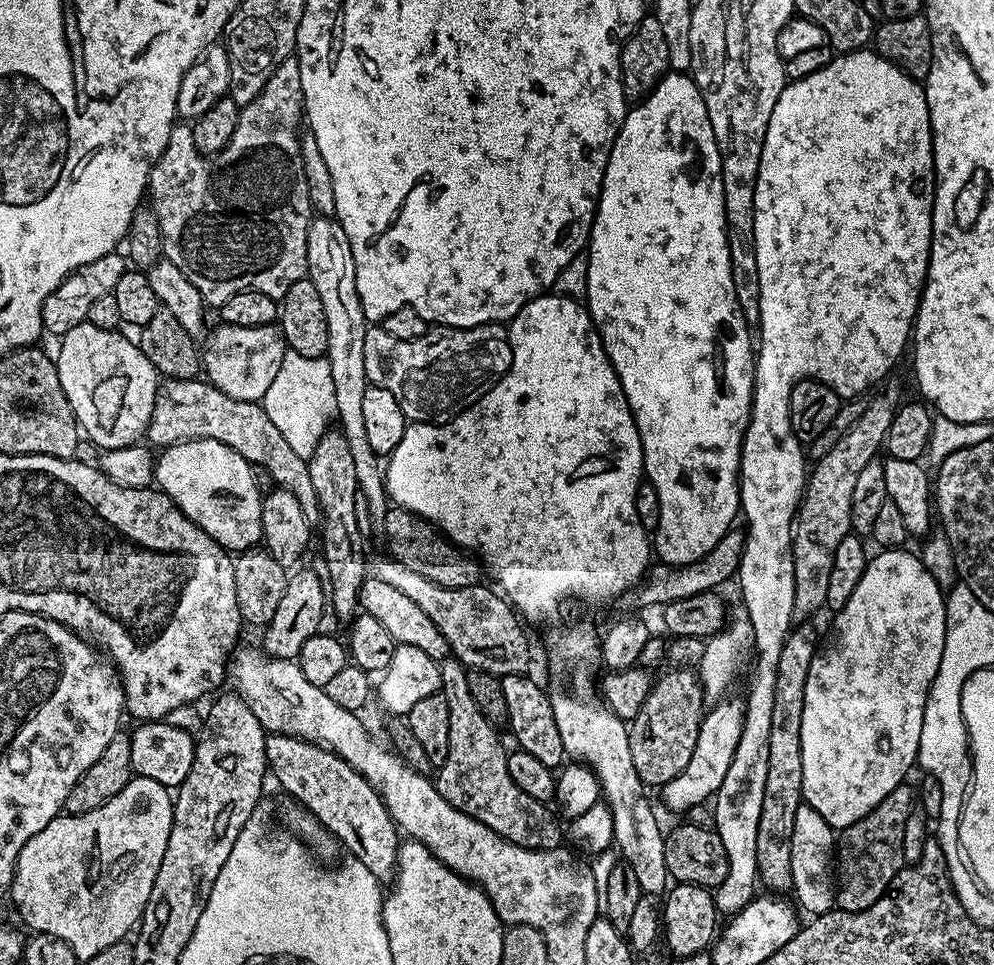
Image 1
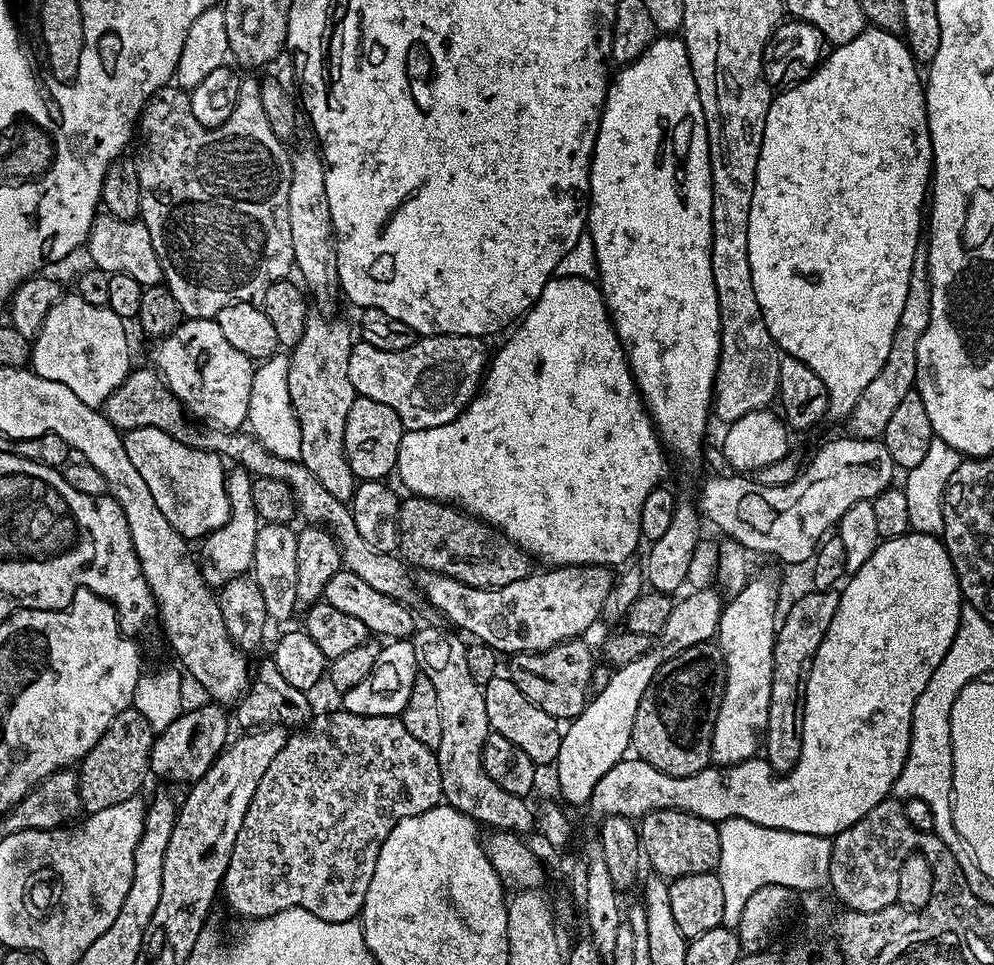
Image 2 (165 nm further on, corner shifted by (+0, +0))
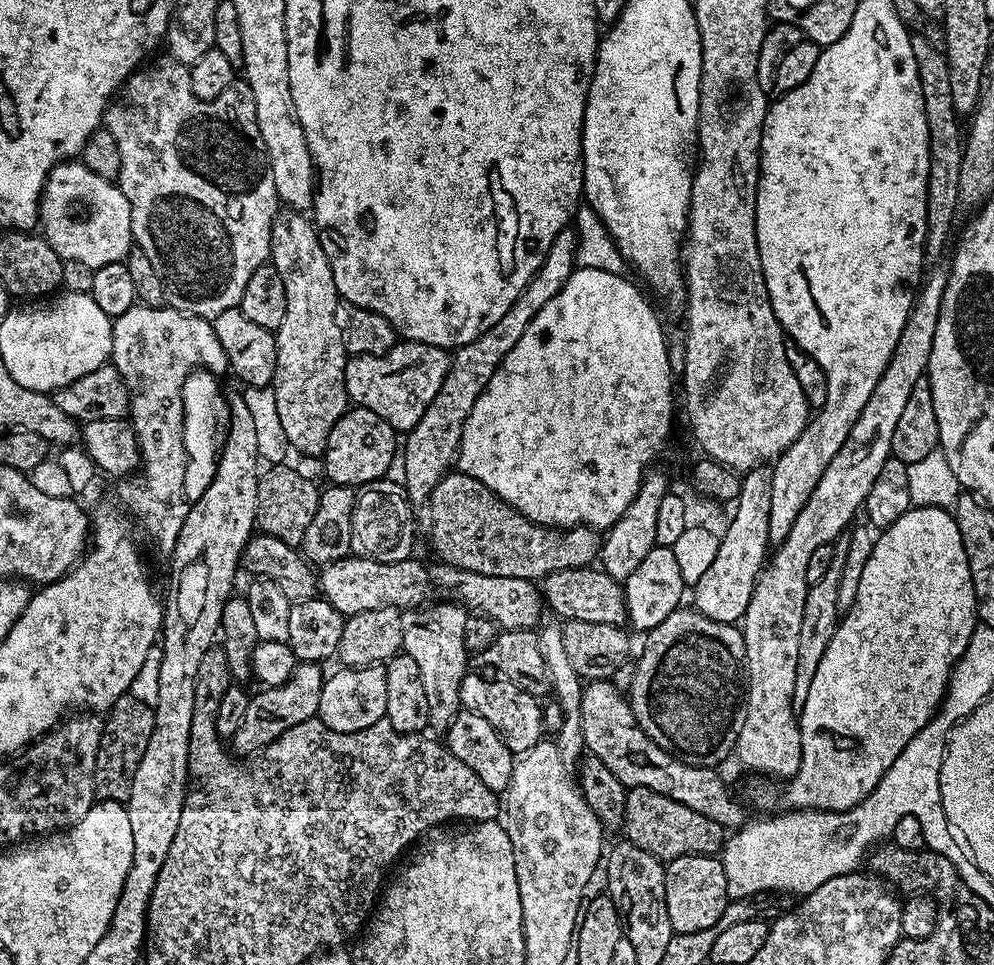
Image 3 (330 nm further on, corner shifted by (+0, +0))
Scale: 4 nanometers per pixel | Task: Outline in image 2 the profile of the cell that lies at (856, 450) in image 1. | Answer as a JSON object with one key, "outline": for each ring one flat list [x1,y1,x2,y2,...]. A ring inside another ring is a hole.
{"outline":[[921,246,914,254,914,266,910,270,910,290,906,290,906,303,902,305,902,315,898,317,898,330,894,330,894,339,890,342,890,354,886,362,882,362,882,370,874,374,870,386,862,390,858,402,854,402,854,410,847,413,847,431,857,440,875,440,883,437,886,422,894,415,894,410,906,398,906,394,914,391,916,386,916,367,918,366,918,338,926,330,930,322,930,294,932,287,928,281,928,250]]}

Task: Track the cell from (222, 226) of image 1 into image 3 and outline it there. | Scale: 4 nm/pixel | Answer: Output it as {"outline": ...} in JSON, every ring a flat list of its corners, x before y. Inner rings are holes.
{"outline":[[164,58,161,64,149,63,141,66,128,77,126,86,116,93,114,99,104,109,103,127,114,134,114,142,118,142,118,150,122,153,122,170,118,181,122,194,126,194,126,202,130,202,130,222,132,223,132,239,135,247,140,248,150,258,154,270,164,283,168,295,167,303,189,316,211,318,222,314,222,310,230,310,239,305,242,294,246,294,246,282,263,264,269,263,272,254,272,223,282,205,276,187,274,174,270,170,270,158,266,154,266,146,262,142,262,134,258,130,258,114,254,110,254,90,243,78,237,79,218,98,200,100,194,94,194,86,190,86,189,65,180,64,171,58]]}

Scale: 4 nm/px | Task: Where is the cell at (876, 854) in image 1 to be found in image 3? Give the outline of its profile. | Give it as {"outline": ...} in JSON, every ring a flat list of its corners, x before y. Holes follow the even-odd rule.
{"outline":[[892,842,875,849,866,860,867,867,873,875,879,876,891,887,903,895,925,894,932,897,936,904,944,904,948,912,960,912,960,916,968,916,968,908,976,908,976,900,968,896,970,888,962,882,961,876,954,869,954,864,945,855,938,852,906,851]]}

